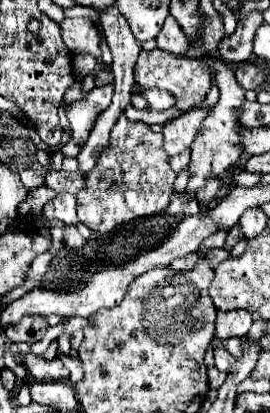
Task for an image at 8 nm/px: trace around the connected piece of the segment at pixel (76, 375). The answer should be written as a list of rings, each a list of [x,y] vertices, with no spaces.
[[[58,351],[58,358],[62,361],[64,366],[69,370],[69,379],[73,384],[81,381],[83,378],[83,369],[79,359],[72,359],[69,355],[60,355]]]

